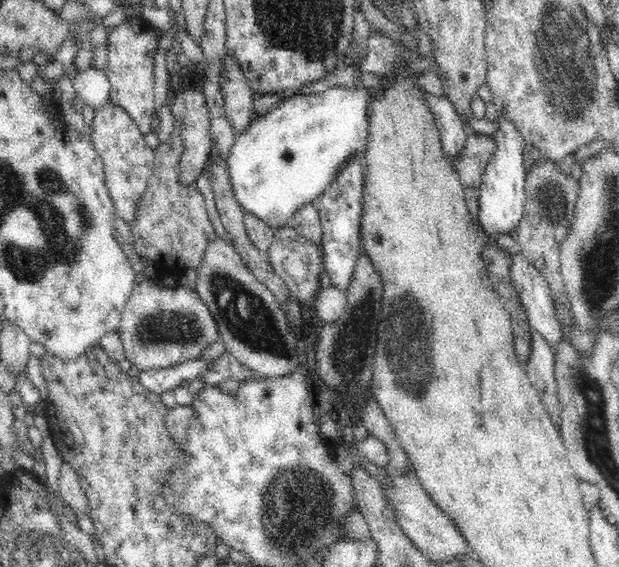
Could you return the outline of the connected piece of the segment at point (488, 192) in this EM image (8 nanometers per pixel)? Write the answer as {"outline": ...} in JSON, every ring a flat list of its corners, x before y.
{"outline":[[496,117,498,131,490,138,496,144,496,151,492,153,490,161,485,165,479,197,479,220,481,229,485,235,489,235,488,242,495,243,496,239,503,234,510,234,521,221,524,215,526,203,526,178,524,170,524,147,526,143,520,130,511,119]]}

